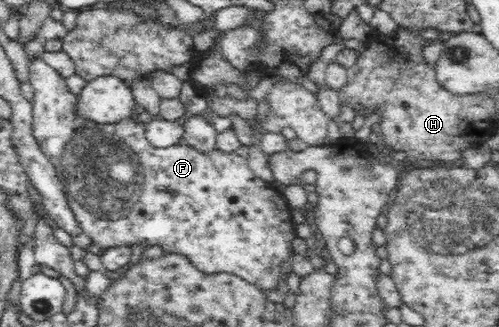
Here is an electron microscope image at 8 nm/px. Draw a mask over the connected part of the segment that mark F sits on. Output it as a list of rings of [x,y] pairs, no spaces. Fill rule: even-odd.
[[[40,57],[30,63],[28,82],[34,91],[33,100],[31,101],[33,107],[33,134],[42,151],[46,154],[46,157],[49,157],[60,176],[70,211],[74,212],[80,229],[88,237],[91,237],[96,244],[101,247],[162,247],[162,251],[166,254],[185,255],[196,268],[204,273],[237,275],[243,280],[253,283],[262,291],[272,292],[281,284],[280,281],[286,283],[287,277],[292,272],[292,264],[290,264],[290,259],[294,257],[292,241],[296,237],[292,211],[278,187],[273,187],[269,182],[256,177],[254,172],[250,170],[246,147],[240,147],[233,152],[223,152],[215,147],[207,154],[202,154],[186,144],[174,143],[170,147],[154,147],[145,136],[146,120],[144,118],[137,121],[127,118],[116,124],[98,124],[89,122],[85,118],[79,118],[75,111],[77,97],[68,90],[64,78]]]

